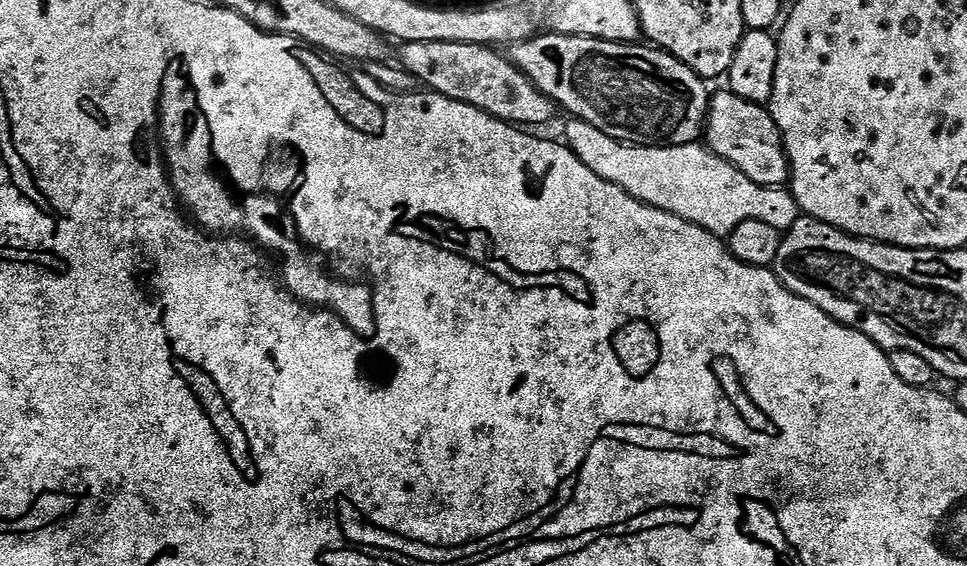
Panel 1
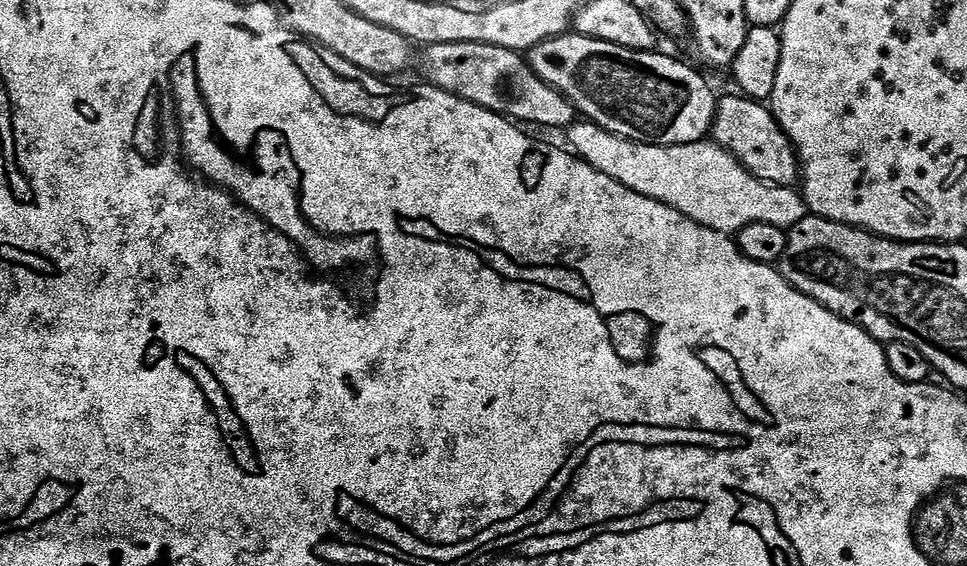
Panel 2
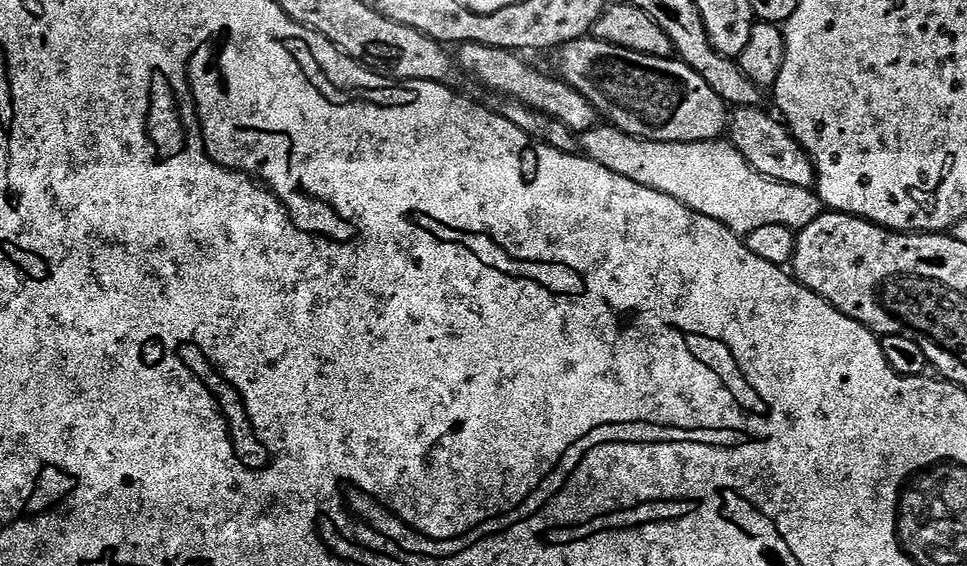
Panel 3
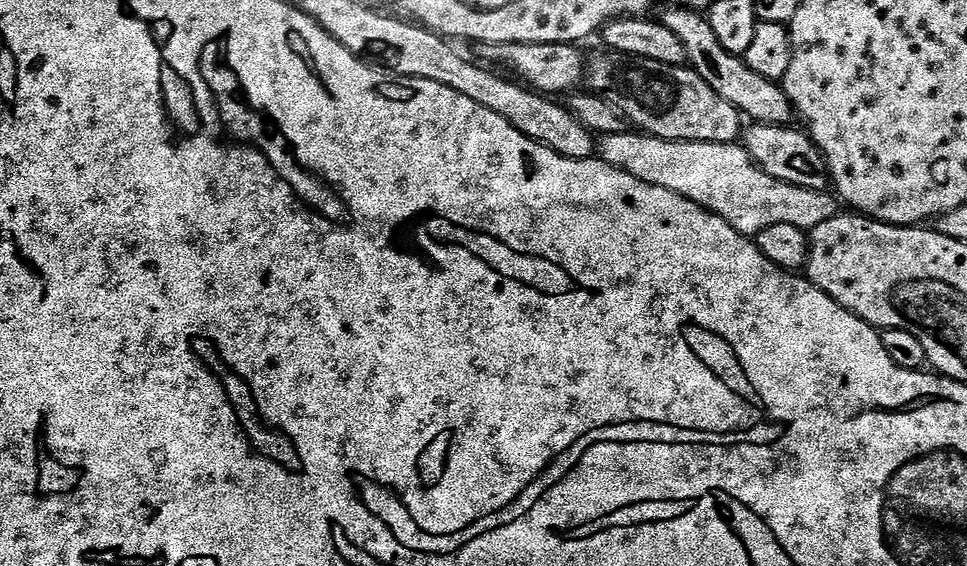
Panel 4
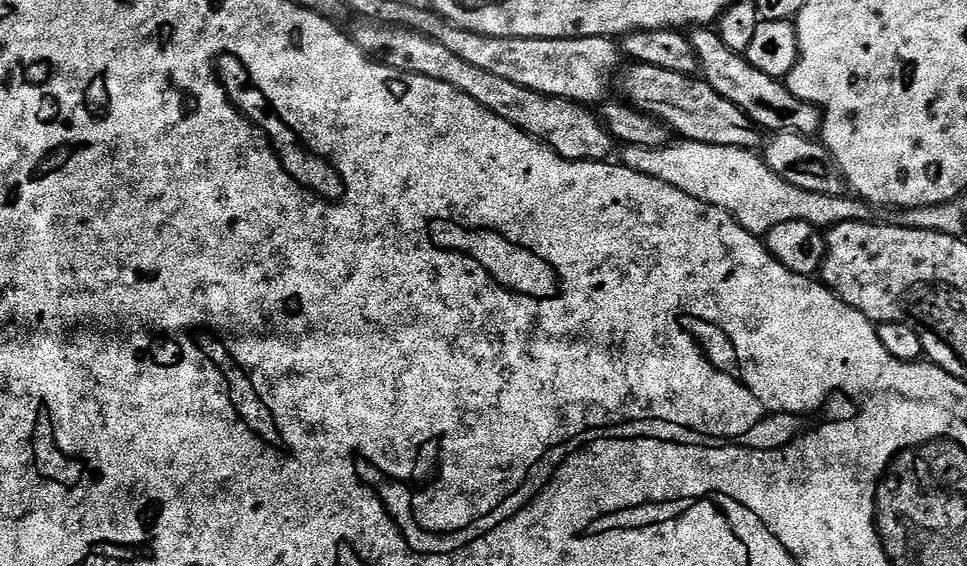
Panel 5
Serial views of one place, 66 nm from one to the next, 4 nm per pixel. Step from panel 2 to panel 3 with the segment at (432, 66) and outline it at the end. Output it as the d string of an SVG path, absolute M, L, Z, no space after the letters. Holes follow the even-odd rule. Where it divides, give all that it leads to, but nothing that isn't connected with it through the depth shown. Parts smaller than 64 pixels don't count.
M461 44L455 53L454 60L468 76L473 76L484 88L497 92L500 98L517 100L527 108L538 110L566 126L573 134L583 134L594 130L601 123L602 117L586 94L578 94L559 75L547 76L539 72L532 64L527 64L523 55L511 52L508 48L495 48L485 44Z

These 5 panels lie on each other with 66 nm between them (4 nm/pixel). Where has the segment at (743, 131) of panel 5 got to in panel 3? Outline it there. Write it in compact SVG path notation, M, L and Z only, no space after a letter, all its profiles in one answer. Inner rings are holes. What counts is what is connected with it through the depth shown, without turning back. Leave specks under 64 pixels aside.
M595 38L571 40L558 55L562 79L578 94L586 94L613 128L639 140L671 144L720 140L729 127L730 112L724 100L678 58L650 58Z

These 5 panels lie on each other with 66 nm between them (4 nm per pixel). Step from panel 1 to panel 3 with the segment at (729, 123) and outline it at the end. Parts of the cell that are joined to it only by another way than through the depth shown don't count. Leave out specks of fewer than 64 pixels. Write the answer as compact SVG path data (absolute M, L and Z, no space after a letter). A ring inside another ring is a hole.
M760 106L737 108L731 113L730 136L732 132L732 137L730 137L730 143L732 147L738 150L738 154L742 154L742 158L746 158L746 162L750 162L750 166L754 170L758 170L758 174L790 186L812 188L816 183L816 168L812 164L812 159L808 157L808 152L794 139L792 133L775 115L773 115L774 117L767 116L762 109L763 107Z

